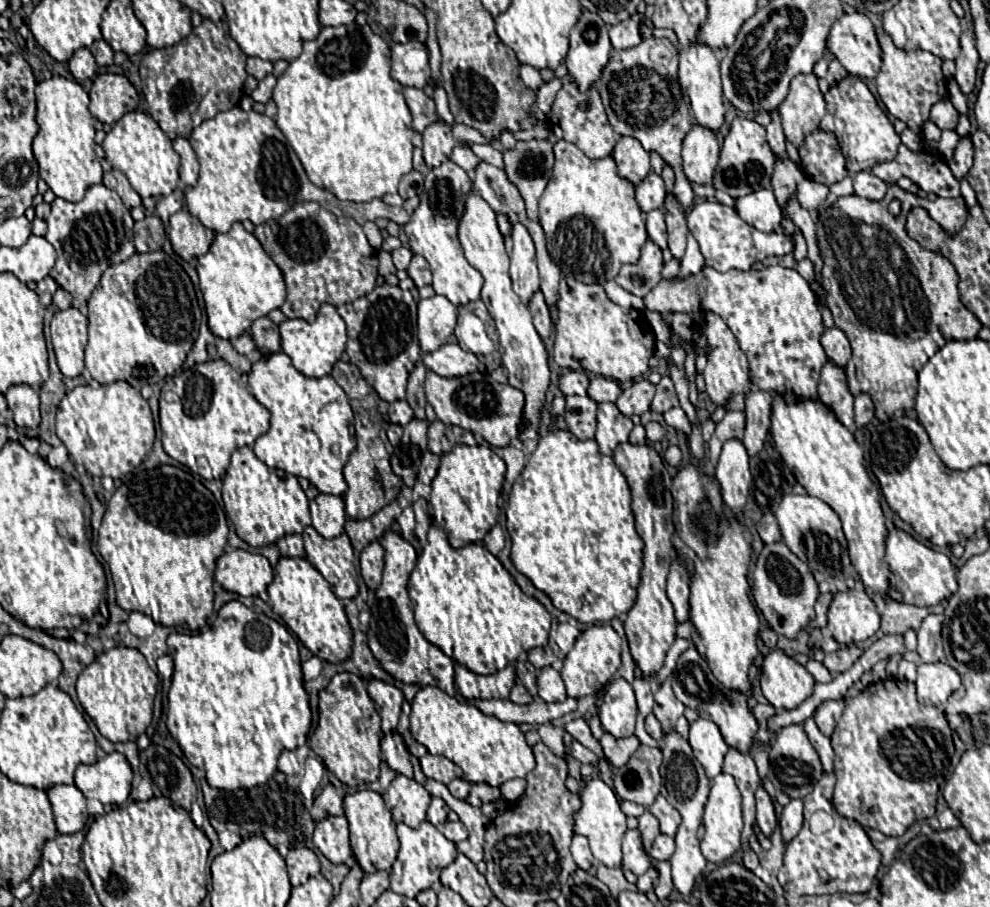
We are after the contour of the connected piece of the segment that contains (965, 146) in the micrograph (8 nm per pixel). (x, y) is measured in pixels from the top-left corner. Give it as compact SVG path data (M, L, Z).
M963 136L959 138L953 160L949 160L949 168L955 174L955 178L961 180L963 176L967 176L971 164L973 164L973 142L971 142L971 136Z

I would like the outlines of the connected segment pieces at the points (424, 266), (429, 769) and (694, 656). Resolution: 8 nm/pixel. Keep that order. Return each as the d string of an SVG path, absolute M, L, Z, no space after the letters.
M413 256L411 264L407 268L407 274L415 282L417 288L421 288L425 284L431 284L431 270L429 270L429 264L423 256Z
M425 754L421 760L421 768L423 774L429 778L435 778L443 784L449 784L453 778L461 776L461 770L457 764L453 764L449 758L445 756L433 756L433 754Z
M695 646L687 648L681 658L677 660L677 668L673 672L673 690L675 690L675 696L677 700L681 700L685 706L693 708L699 712L701 718L707 718L707 720L713 720L725 742L743 752L743 754L751 754L751 748L753 748L753 740L755 740L755 734L759 730L759 724L749 708L749 696L739 692L739 690L729 690L725 688L709 670L707 662L701 658L701 654L697 652Z

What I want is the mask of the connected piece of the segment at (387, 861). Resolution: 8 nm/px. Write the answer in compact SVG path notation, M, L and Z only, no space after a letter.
M357 790L343 798L343 806L351 830L351 848L361 868L367 874L377 870L391 870L391 864L395 862L395 856L399 852L399 838L395 834L395 822L391 818L391 812L387 810L381 794L375 790Z

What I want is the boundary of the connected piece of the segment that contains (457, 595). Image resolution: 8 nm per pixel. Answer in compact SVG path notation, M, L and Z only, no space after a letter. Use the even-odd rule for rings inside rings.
M431 526L427 536L427 546L423 548L415 570L409 578L409 596L415 600L415 620L423 636L441 648L449 658L467 666L477 674L495 674L503 670L509 662L517 660L521 652L535 646L547 646L551 614L541 602L527 596L503 568L503 564L481 544L467 544L463 548L453 548L441 528Z

